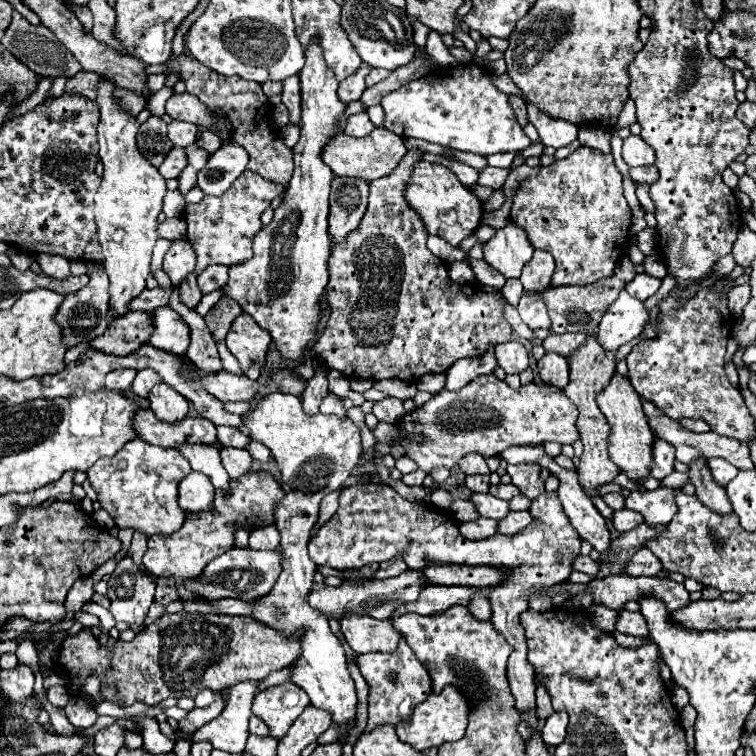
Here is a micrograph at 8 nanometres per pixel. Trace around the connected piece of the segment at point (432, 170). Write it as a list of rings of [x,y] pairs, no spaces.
[[[419,161],[415,165],[413,177],[407,183],[405,197],[409,205],[421,215],[429,235],[437,235],[453,247],[459,245],[465,237],[469,237],[483,217],[481,201],[465,185],[461,185],[459,179],[447,167],[433,165],[429,161]]]

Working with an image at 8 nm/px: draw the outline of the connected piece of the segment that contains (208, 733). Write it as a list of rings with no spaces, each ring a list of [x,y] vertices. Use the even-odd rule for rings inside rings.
[[[245,681],[225,691],[229,699],[223,713],[205,727],[201,727],[201,731],[195,731],[193,741],[209,741],[215,749],[229,753],[243,753],[249,737],[247,723],[251,717],[251,701],[255,685],[257,683]]]

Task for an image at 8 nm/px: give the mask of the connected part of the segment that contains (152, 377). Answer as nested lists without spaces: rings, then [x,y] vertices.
[[[141,369],[141,371],[137,371],[137,377],[135,377],[133,385],[131,385],[131,391],[135,395],[139,395],[139,397],[147,397],[151,387],[157,385],[159,381],[161,381],[161,377],[153,369]]]

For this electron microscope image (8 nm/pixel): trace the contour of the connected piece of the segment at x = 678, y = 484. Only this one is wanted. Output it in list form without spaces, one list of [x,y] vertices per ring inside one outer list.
[[[673,471],[673,473],[661,481],[661,487],[683,488],[689,481],[688,472]]]

